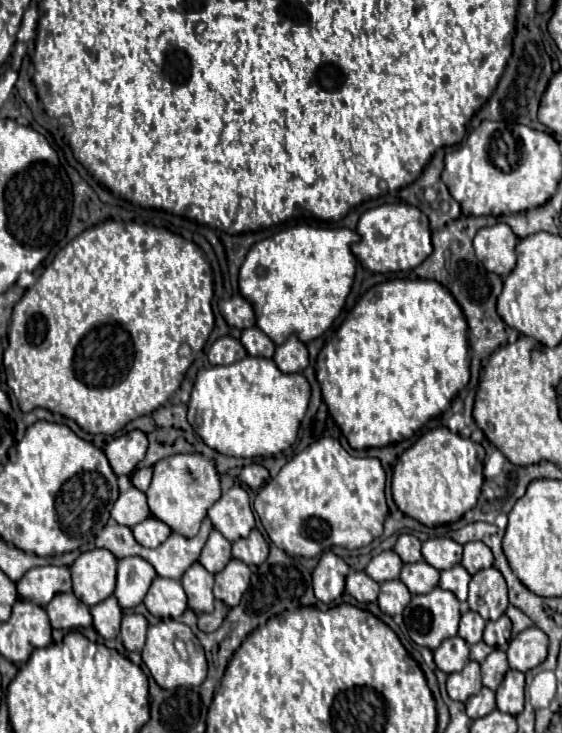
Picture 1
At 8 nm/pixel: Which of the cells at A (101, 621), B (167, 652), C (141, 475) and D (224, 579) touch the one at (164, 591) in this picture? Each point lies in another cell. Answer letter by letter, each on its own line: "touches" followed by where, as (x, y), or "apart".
A: apart
B: touches (169, 618)
C: apart
D: apart

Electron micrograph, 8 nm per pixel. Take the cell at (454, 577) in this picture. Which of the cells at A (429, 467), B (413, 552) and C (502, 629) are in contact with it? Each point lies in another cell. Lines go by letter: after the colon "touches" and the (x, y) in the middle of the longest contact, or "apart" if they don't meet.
A: apart
B: apart
C: apart

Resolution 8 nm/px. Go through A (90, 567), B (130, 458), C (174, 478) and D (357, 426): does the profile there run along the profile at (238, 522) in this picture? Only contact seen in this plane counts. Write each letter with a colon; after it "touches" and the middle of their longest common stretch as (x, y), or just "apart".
A: apart
B: apart
C: touches (214, 503)
D: apart

